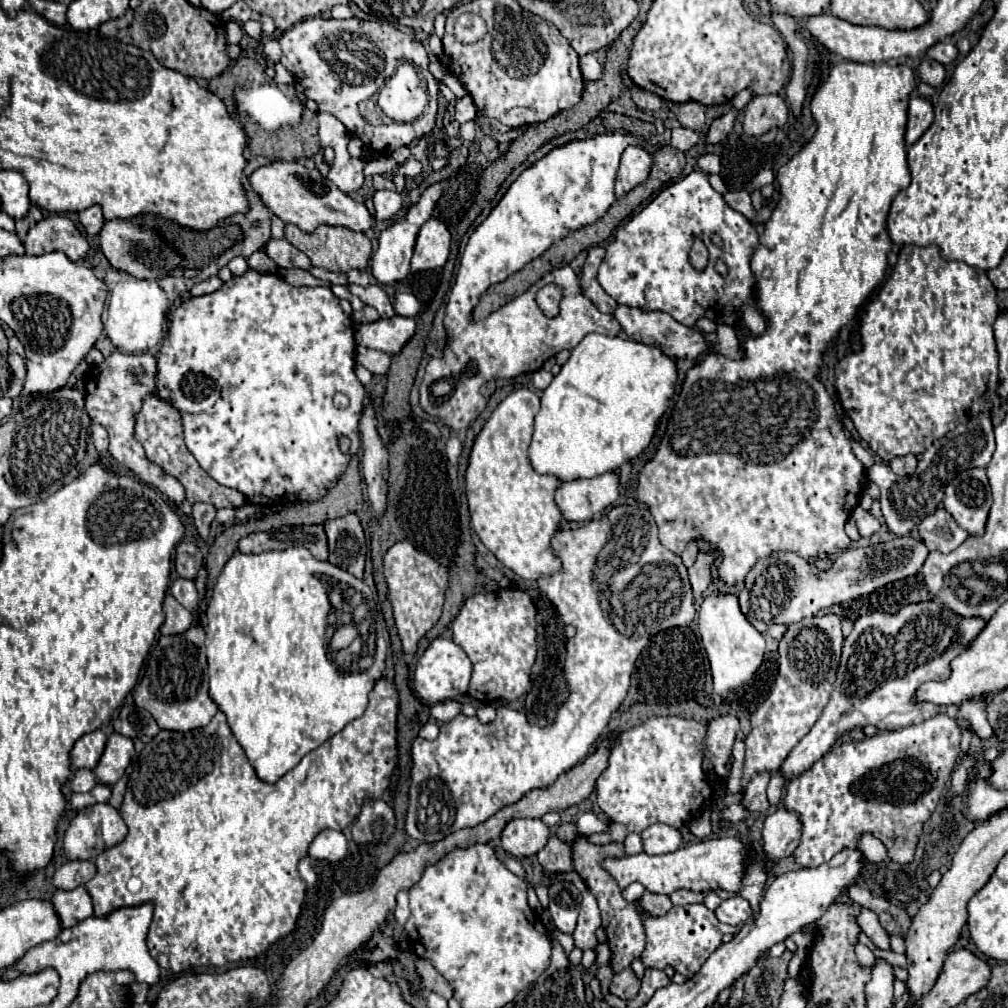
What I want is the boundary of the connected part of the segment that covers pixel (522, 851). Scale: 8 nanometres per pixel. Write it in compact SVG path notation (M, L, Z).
M513 819L501 833L501 845L513 857L535 855L547 839L549 827L541 819Z

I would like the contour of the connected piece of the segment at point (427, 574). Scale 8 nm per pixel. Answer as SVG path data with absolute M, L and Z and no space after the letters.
M397 541L393 547L387 549L383 557L383 575L389 587L389 601L391 601L395 625L403 643L403 653L413 655L417 651L419 639L441 617L441 607L445 601L445 591L449 583L449 569L437 563L427 553L417 551L409 541Z

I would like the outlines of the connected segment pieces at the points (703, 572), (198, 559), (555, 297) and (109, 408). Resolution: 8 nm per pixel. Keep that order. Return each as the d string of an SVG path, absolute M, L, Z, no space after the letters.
M715 551L699 553L695 565L689 569L689 581L691 581L695 603L699 603L703 599L703 593L707 591L707 587L711 583L711 565L713 565L713 561L715 561Z
M179 543L175 551L175 569L185 579L195 579L203 565L203 553L195 543Z
M555 283L545 285L545 287L537 293L537 305L541 307L541 311L543 311L545 317L557 317L561 299L563 299L563 291L561 291L561 287L557 287Z
M111 353L105 357L101 365L89 371L87 375L87 385L85 385L85 411L89 417L97 423L101 423L107 433L109 433L109 455L117 459L121 465L131 469L141 481L157 487L161 493L169 497L175 505L181 505L185 499L185 489L183 485L173 479L173 475L165 475L157 463L149 461L145 455L145 449L141 443L135 439L135 417L143 407L143 401L147 395L157 393L157 359L151 353Z

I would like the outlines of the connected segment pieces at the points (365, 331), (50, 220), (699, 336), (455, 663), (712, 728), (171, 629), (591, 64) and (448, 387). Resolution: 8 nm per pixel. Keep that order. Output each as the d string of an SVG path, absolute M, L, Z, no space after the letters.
M395 315L391 319L359 325L355 331L355 339L363 347L377 349L387 355L397 355L403 349L403 345L415 335L415 331L417 331L415 319Z
M53 215L35 223L25 237L25 253L27 255L43 255L51 251L61 251L69 257L69 261L83 259L89 251L89 243L71 223L71 219Z
M619 305L615 311L615 319L621 323L623 331L627 333L627 337L657 347L661 349L665 355L673 357L673 359L697 359L701 353L705 353L709 349L705 337L701 331L693 329L693 327L685 327L681 323L677 323L671 315L661 313L661 311L643 311L643 309L629 309L625 305Z
M437 637L427 647L427 651L423 653L423 657L417 661L415 675L413 675L415 691L427 703L449 701L449 699L455 699L457 695L467 693L469 679L471 679L471 661L469 661L469 657L465 655L465 651L457 643L453 643L447 637Z
M721 715L707 723L707 739L703 751L711 759L715 773L723 779L727 779L731 773L731 753L737 739L745 741L745 733L741 731L737 717Z
M173 595L165 597L163 611L165 611L165 623L161 627L163 635L179 635L179 633L187 631L191 627L191 623L193 623L191 613L183 605L179 605L173 599Z
M591 53L579 57L579 63L581 63L581 73L583 73L583 77L585 77L587 81L601 77L601 69L603 69L603 67L601 67L601 63L599 63Z
M439 379L433 387L433 397L435 399L445 399L445 395L449 395L449 391L453 391L453 383L449 383L449 379Z

